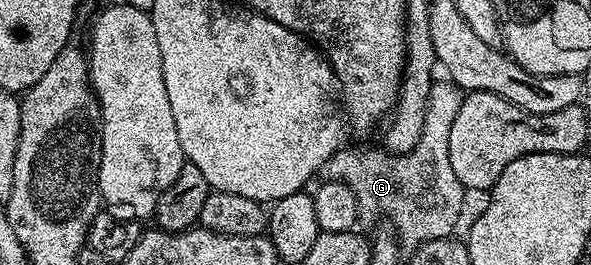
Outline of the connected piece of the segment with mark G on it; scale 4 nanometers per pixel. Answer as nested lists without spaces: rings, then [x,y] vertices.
[[[432,81],[429,104],[425,108],[425,128],[421,128],[421,140],[411,150],[382,158],[371,150],[340,148],[325,167],[330,181],[353,188],[364,219],[383,217],[379,219],[390,223],[400,243],[407,248],[452,237],[463,214],[465,188],[454,175],[453,164],[449,164],[449,136],[465,94],[454,82],[442,81]]]

